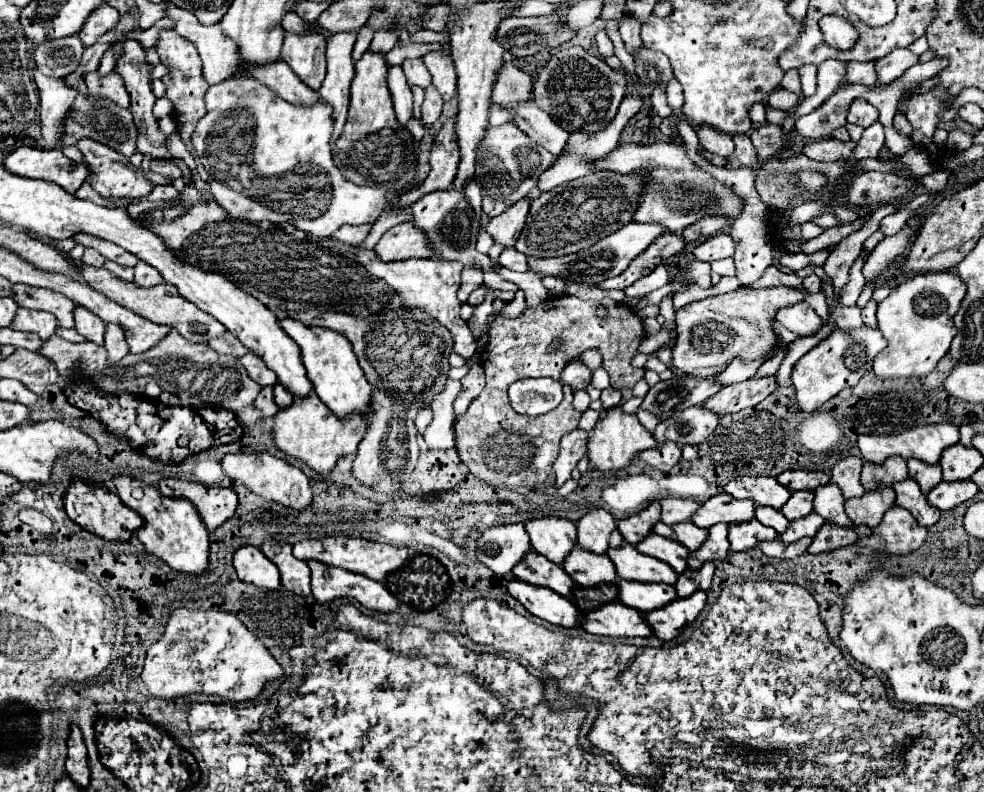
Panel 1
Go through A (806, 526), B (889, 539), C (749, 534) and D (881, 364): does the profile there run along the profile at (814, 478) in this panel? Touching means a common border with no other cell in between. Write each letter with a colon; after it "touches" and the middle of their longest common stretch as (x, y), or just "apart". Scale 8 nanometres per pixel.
A: apart
B: apart
C: apart
D: apart

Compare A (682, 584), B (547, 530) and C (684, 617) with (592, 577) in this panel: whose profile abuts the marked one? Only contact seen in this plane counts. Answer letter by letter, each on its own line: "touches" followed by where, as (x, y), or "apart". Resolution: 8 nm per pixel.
A: apart
B: touches (568, 554)
C: apart

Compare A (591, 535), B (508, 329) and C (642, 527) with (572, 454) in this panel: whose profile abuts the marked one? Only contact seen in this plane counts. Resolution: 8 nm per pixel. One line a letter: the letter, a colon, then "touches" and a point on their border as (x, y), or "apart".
A: apart
B: touches (570, 430)
C: apart

